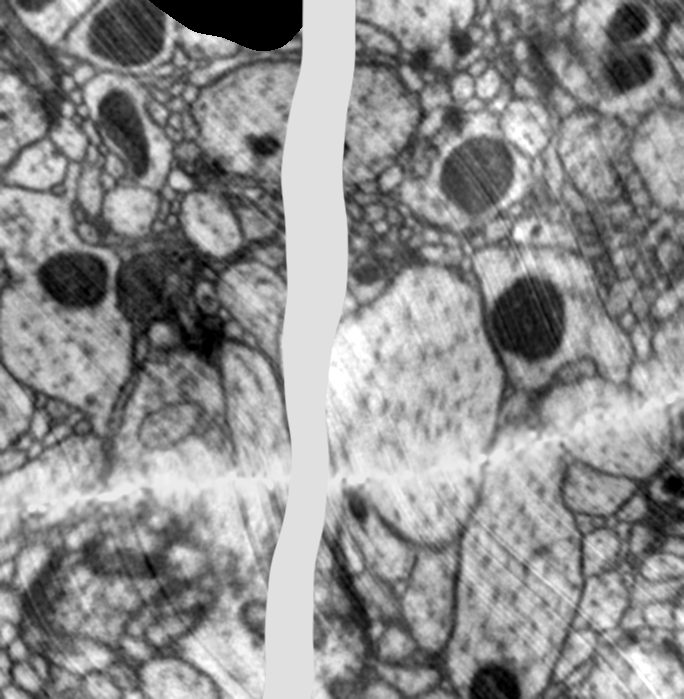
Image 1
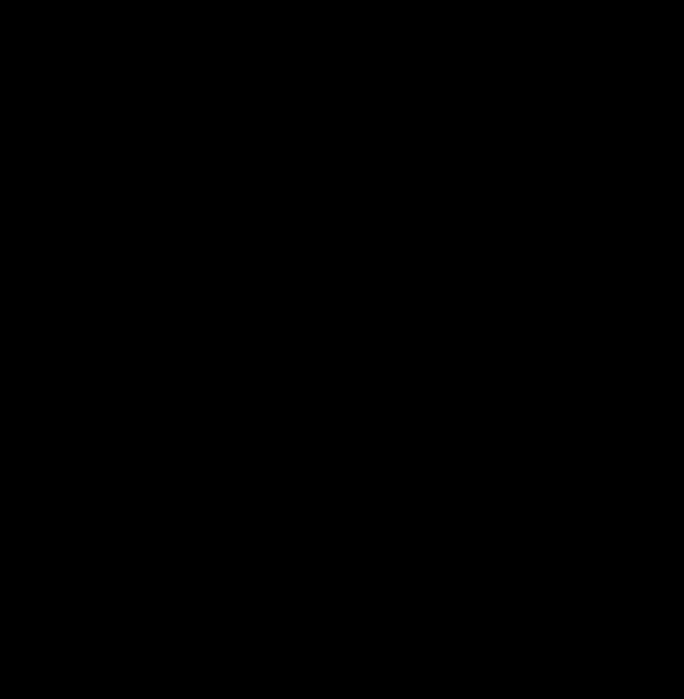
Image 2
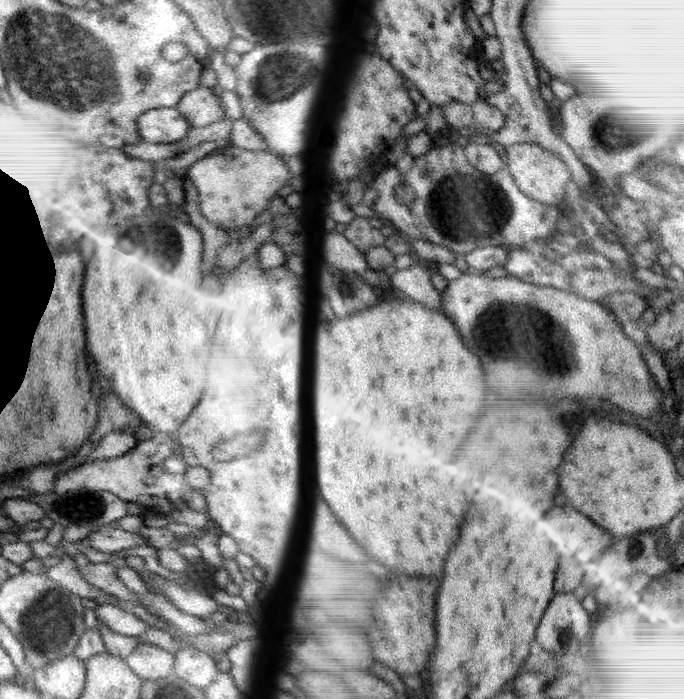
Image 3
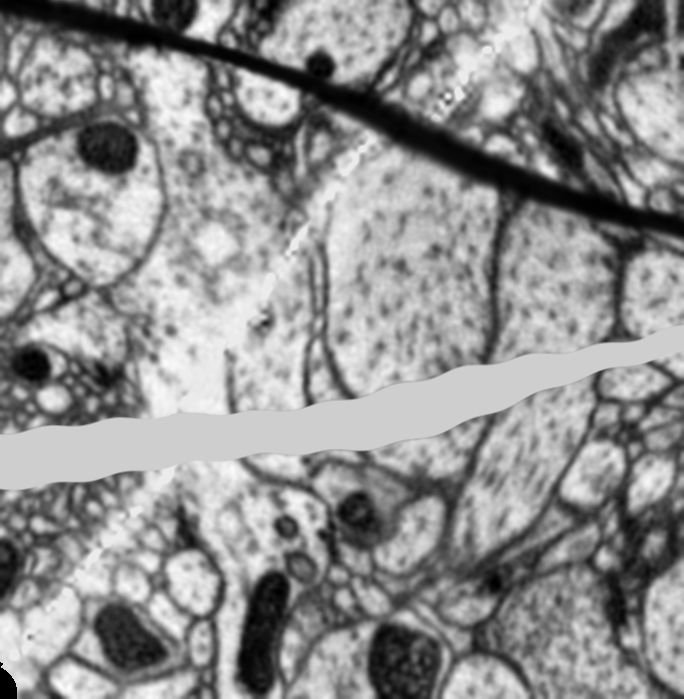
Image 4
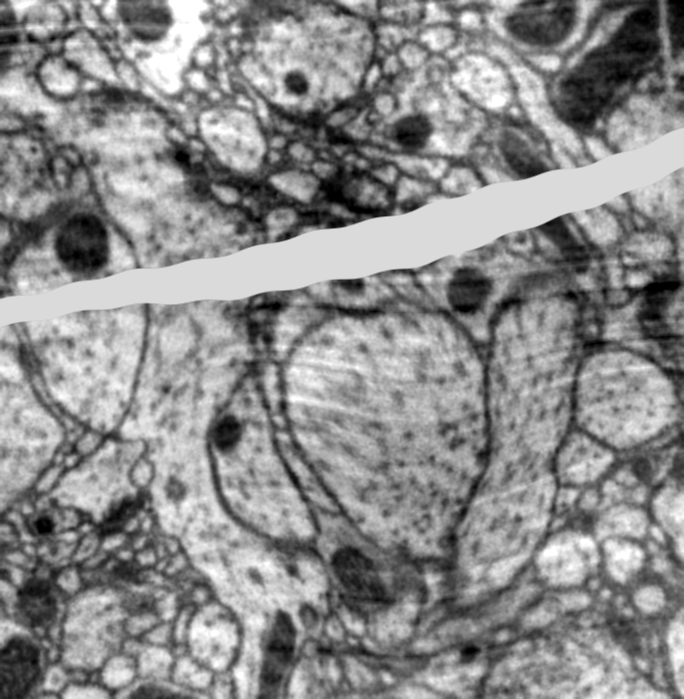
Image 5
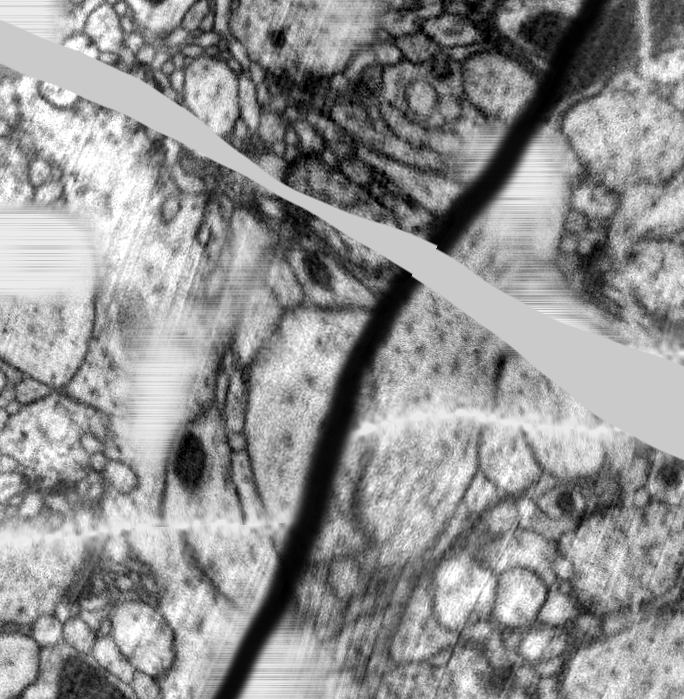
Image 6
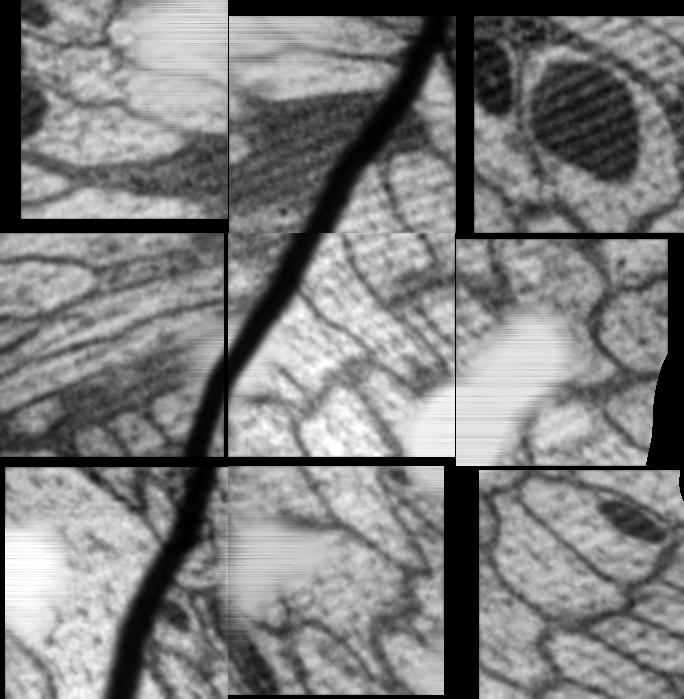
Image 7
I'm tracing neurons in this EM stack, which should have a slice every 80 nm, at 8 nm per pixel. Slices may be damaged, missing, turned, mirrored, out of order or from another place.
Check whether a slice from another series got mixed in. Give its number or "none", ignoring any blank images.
7

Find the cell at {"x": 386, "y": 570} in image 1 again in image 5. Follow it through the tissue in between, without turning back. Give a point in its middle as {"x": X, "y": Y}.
{"x": 319, "y": 498}

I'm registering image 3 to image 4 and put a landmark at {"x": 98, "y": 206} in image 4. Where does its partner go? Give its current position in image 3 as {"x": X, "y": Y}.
{"x": 165, "y": 332}

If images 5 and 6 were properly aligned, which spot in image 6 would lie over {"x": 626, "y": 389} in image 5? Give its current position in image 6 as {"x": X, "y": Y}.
{"x": 547, "y": 403}

